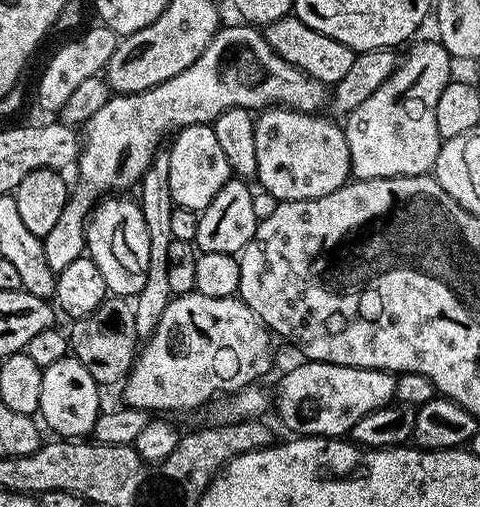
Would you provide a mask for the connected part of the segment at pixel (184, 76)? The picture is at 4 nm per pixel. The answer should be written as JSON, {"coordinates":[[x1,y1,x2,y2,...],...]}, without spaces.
{"coordinates":[[247,22,225,23,214,34,210,46,202,50,202,54,182,74,162,82,145,92,135,92,129,96,123,94,109,95,106,106,98,110,88,119,82,128,82,147,78,161,80,168,80,185,71,189,66,210,62,210,62,218,54,225,54,230,42,239,46,250,46,262,50,262,50,270,56,273,66,270,74,258,85,255,85,227,101,198,109,194,119,193,119,188,135,189,143,180,150,162,156,157,164,135,175,133,177,130,191,124,212,124,224,111,231,108,247,108,263,110,273,106,290,108,293,112,321,111,320,107,327,105,330,100,329,85,318,82,318,78,310,78,302,70,298,70,286,58,282,58,268,45,267,35,259,27]]}

